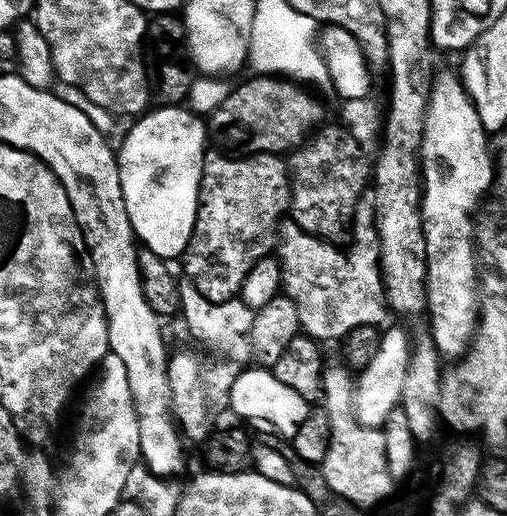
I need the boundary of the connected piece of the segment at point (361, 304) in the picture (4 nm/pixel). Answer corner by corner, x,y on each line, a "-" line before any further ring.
360,202
353,221
356,241
346,253
334,242
306,232
291,219
279,229
277,260
281,266
281,287
296,305
302,332
316,341
344,338
359,325
378,326
387,314
372,204

